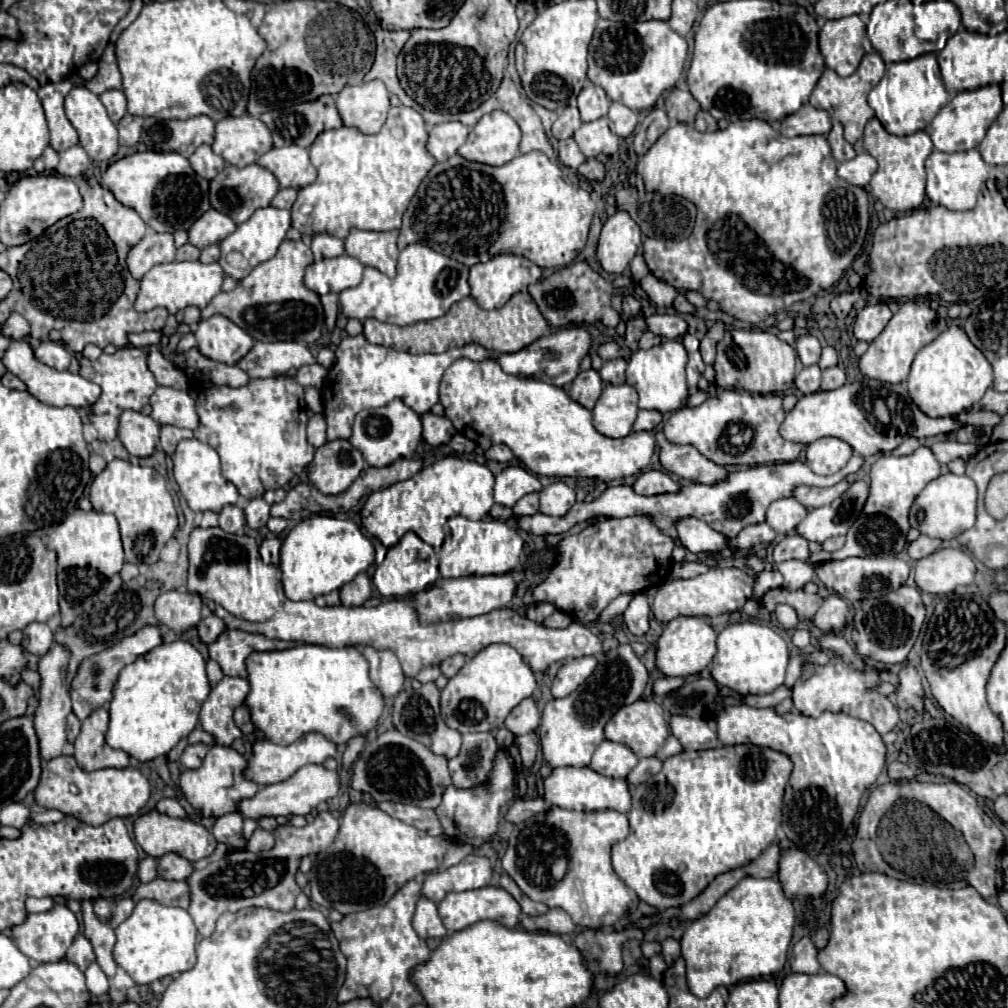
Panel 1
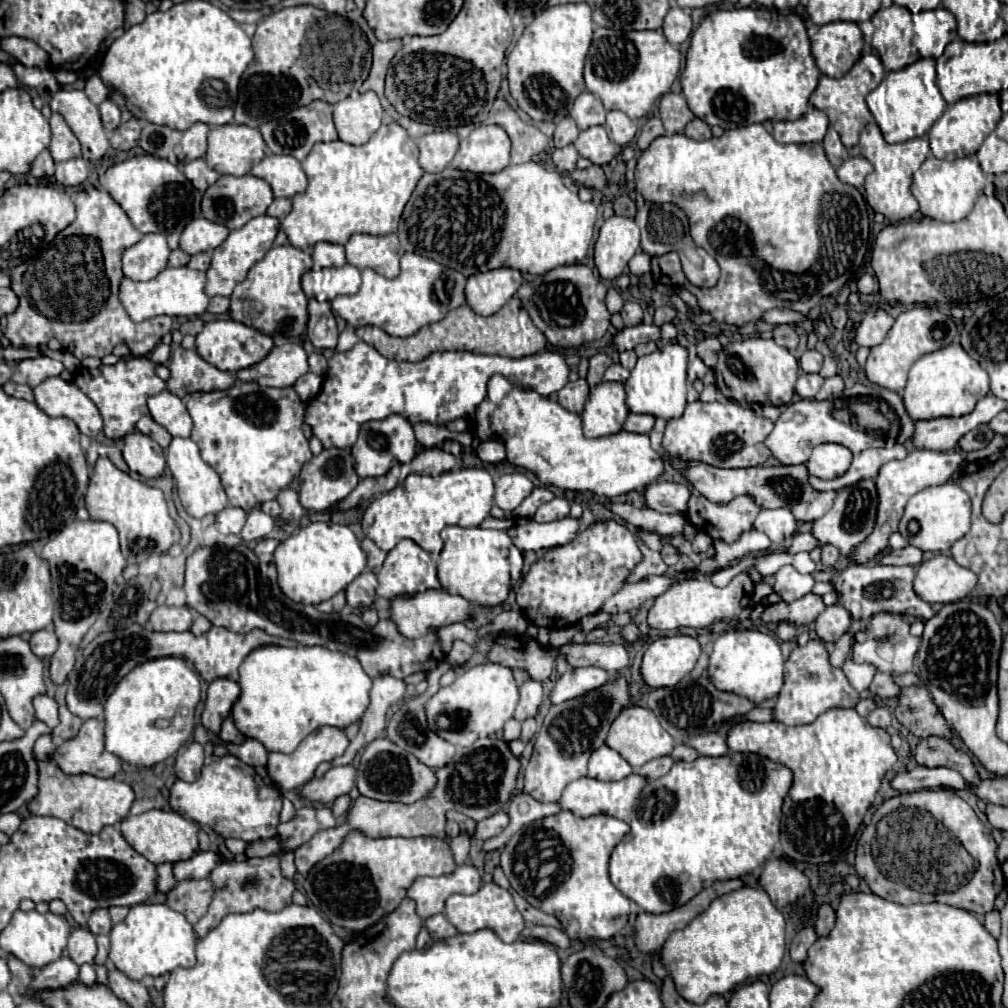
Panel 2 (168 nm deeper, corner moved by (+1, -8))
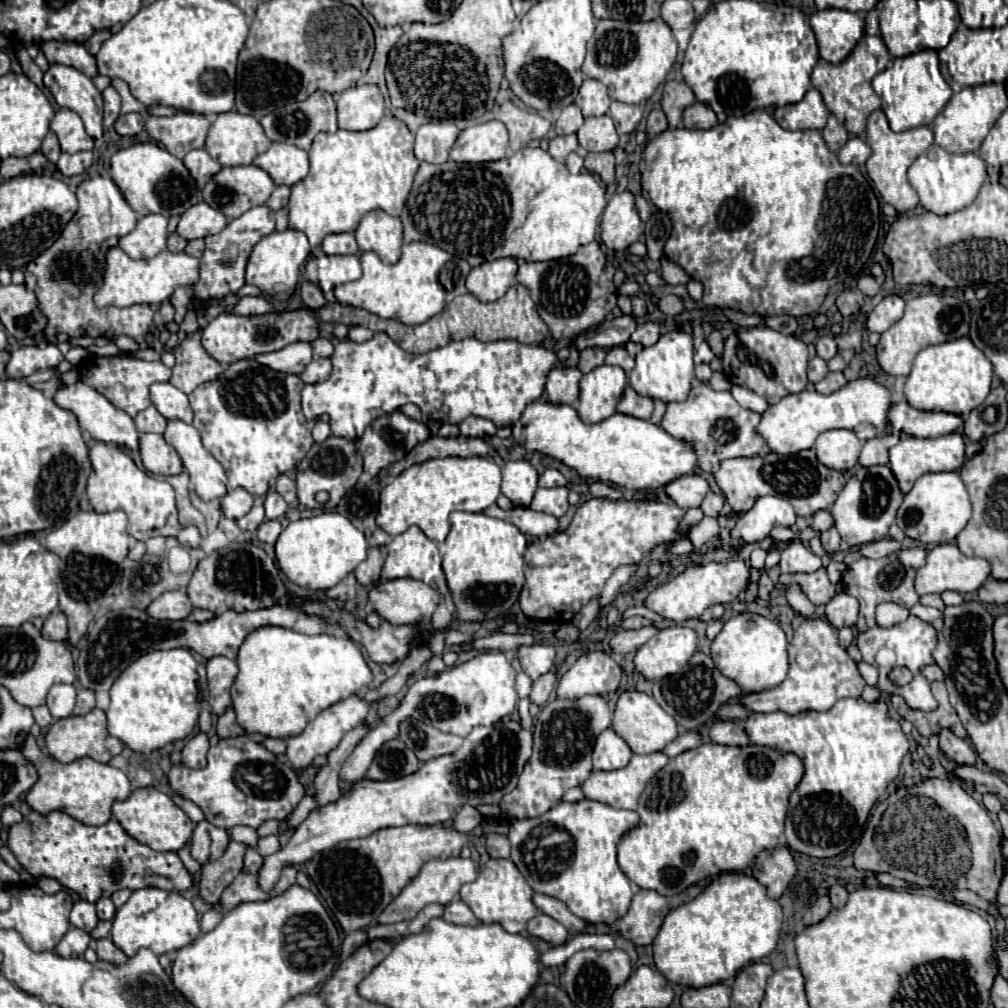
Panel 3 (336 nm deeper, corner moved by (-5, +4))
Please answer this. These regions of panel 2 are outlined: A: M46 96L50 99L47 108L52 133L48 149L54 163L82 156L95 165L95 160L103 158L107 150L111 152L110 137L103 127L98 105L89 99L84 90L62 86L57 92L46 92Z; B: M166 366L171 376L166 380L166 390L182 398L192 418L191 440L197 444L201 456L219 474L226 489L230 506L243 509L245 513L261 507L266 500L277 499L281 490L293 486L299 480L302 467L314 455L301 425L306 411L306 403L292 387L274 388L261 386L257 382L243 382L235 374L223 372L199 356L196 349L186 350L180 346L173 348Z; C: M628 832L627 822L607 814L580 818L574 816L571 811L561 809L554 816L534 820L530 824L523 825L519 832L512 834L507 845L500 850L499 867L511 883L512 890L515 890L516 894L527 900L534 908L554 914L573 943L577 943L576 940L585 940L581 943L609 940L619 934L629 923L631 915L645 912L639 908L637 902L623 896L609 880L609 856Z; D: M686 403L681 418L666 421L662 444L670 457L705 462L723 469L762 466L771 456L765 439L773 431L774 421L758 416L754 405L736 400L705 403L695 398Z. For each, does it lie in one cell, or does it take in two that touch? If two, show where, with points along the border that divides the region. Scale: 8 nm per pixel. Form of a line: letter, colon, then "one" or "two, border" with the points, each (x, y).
A: two, border (49, 112), (57, 112), (66, 121), (66, 125), (80, 144), (82, 155)
B: two, border (236, 379), (227, 389), (187, 392), (181, 397)
C: one
D: one

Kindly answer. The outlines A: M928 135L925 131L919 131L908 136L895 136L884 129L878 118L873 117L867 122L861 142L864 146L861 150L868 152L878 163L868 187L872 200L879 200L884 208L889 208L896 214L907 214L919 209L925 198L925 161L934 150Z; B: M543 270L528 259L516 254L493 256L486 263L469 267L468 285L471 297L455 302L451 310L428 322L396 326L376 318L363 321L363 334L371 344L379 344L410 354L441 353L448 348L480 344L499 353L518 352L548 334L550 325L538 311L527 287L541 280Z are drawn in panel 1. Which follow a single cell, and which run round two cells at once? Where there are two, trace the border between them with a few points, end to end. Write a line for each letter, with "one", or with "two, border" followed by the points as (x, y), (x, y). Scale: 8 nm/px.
A: one
B: two, border (526, 289), (523, 288), (516, 291), (500, 307), (493, 309), (482, 308), (470, 297)

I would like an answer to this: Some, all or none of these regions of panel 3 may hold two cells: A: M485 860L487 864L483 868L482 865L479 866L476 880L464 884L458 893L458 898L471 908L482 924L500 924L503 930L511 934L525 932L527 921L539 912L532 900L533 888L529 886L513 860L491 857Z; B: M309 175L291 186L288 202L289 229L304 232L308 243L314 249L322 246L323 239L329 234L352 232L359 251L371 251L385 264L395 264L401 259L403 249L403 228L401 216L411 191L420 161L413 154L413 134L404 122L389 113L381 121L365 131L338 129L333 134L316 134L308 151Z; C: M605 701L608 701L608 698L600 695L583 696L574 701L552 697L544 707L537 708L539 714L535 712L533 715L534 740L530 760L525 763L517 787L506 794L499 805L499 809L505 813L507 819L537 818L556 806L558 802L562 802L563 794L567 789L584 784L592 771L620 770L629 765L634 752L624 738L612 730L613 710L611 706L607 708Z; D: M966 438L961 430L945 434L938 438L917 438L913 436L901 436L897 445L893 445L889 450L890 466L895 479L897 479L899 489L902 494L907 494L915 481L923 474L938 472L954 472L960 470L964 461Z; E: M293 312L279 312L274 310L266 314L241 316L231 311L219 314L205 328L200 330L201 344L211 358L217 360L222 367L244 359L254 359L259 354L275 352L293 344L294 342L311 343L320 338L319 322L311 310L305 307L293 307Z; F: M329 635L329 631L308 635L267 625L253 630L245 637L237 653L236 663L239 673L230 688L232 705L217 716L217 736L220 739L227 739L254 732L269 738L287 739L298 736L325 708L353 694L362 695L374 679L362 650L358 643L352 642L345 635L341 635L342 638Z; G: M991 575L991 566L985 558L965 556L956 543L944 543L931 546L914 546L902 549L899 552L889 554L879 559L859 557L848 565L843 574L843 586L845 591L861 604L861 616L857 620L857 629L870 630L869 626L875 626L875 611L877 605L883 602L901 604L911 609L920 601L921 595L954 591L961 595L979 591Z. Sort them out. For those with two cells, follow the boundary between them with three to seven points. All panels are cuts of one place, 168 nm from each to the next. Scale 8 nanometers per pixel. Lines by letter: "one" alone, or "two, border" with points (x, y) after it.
A: one
B: two, border (400, 217), (389, 214), (382, 209), (371, 209), (358, 222), (354, 232)
C: two, border (611, 727), (606, 727), (594, 739), (591, 753), (592, 770)
D: one
E: one
F: two, border (231, 706), (236, 722), (244, 732)
G: two, border (928, 550), (923, 563), (915, 570), (913, 580), (914, 590), (920, 596)

